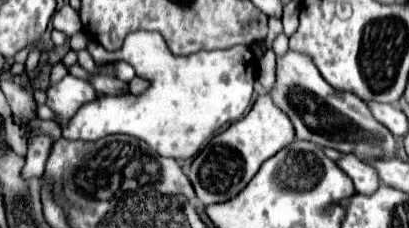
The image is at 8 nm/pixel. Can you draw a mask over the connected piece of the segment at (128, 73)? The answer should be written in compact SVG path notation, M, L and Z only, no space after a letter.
M113 61L113 63L101 63L101 67L107 67L107 65L113 65L113 71L115 71L115 77L129 83L133 77L135 77L135 71L129 63L125 61Z

